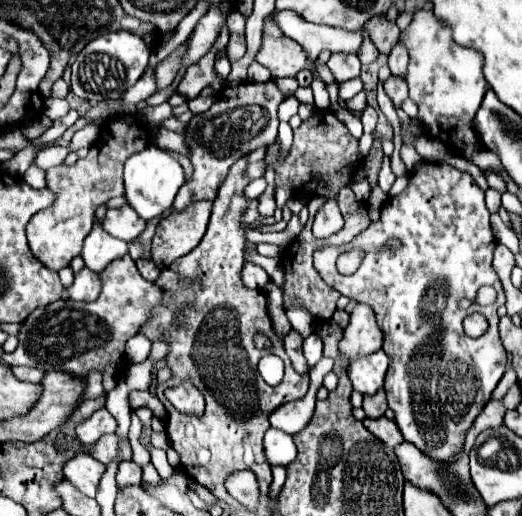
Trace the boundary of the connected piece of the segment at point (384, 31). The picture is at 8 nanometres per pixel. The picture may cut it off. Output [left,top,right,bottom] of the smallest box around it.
[364,16,400,54]

